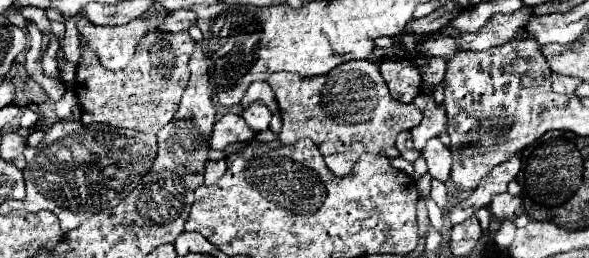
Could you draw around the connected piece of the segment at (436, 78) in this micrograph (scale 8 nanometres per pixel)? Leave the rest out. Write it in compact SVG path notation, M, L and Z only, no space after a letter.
M433 57L433 61L429 63L429 67L423 75L425 87L435 87L445 77L445 67L447 67L447 61L443 57Z

